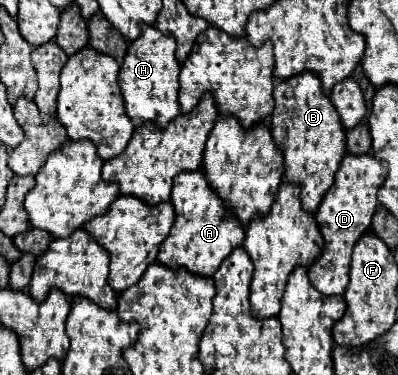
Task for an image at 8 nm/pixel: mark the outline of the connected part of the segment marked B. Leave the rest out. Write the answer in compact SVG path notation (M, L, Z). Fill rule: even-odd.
M302 72L302 76L292 76L274 88L274 112L272 112L272 136L284 152L284 176L288 182L300 186L302 208L316 212L322 196L334 182L334 174L340 160L346 154L346 130L340 124L338 110L334 108L330 96L322 92L318 76Z

